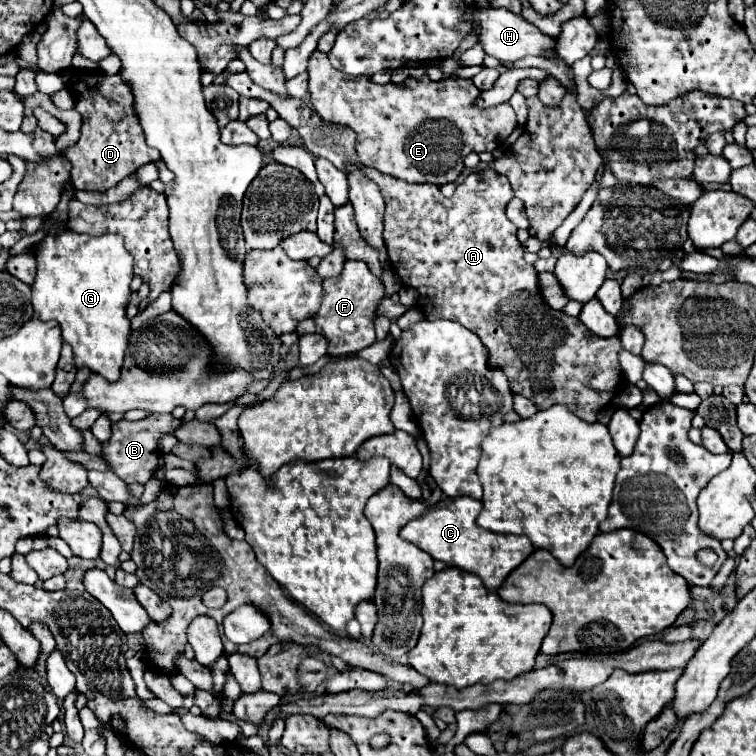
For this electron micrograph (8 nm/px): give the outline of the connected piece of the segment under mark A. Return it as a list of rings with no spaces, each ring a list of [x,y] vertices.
[[[236,73],[228,77],[228,85],[242,97],[268,101],[270,107],[276,109],[284,121],[288,121],[294,129],[298,129],[306,149],[314,157],[328,159],[330,163],[334,163],[334,167],[338,167],[344,173],[348,173],[346,163],[352,163],[358,171],[362,171],[368,179],[372,179],[380,187],[380,193],[386,201],[384,241],[388,247],[390,267],[396,271],[396,275],[402,279],[406,287],[412,287],[414,291],[418,291],[420,297],[424,297],[418,301],[418,307],[428,321],[450,319],[474,331],[490,351],[490,365],[498,365],[500,369],[504,369],[512,385],[512,391],[516,395],[524,395],[530,401],[534,401],[538,409],[548,409],[560,403],[570,407],[570,411],[580,419],[584,419],[586,423],[598,421],[600,409],[610,405],[622,387],[622,369],[618,361],[620,339],[618,337],[600,339],[598,335],[592,335],[592,331],[588,331],[588,327],[578,317],[568,317],[564,311],[548,307],[548,303],[540,293],[538,271],[524,261],[522,245],[516,239],[518,229],[508,221],[504,213],[506,203],[514,197],[512,187],[508,179],[504,179],[504,175],[496,173],[494,169],[480,169],[478,173],[468,175],[464,183],[456,187],[452,197],[444,197],[440,193],[440,187],[432,183],[410,185],[404,183],[402,179],[364,167],[356,155],[358,135],[350,127],[320,119],[320,115],[316,115],[316,111],[312,111],[304,101],[302,101],[302,119],[296,119],[300,103],[294,97],[276,95],[252,83],[252,79],[248,79],[246,73]]]

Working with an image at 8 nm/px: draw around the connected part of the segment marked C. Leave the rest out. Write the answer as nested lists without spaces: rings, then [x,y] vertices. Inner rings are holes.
[[[444,497],[436,505],[432,505],[424,515],[404,525],[400,535],[416,547],[424,549],[434,559],[478,575],[486,589],[496,591],[504,583],[504,579],[534,551],[534,545],[524,535],[496,535],[478,527],[476,517],[480,511],[482,501],[468,497]]]

